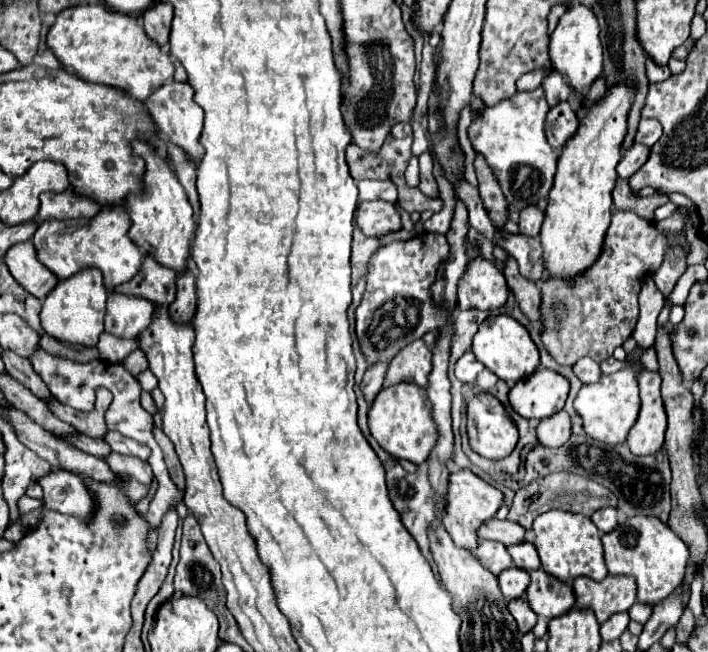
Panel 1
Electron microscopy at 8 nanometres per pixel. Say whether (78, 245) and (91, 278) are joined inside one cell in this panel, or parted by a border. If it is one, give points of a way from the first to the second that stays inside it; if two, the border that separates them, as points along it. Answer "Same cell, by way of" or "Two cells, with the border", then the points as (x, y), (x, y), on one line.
Two cells, with the border (59, 280), (69, 279), (70, 276), (73, 276), (85, 267), (96, 267), (99, 268), (99, 271), (102, 271), (105, 287), (110, 292)

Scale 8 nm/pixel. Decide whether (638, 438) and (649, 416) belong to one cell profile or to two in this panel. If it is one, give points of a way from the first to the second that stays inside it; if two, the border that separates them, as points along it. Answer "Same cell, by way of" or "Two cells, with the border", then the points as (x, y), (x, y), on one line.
Same cell, by way of (644, 427)

